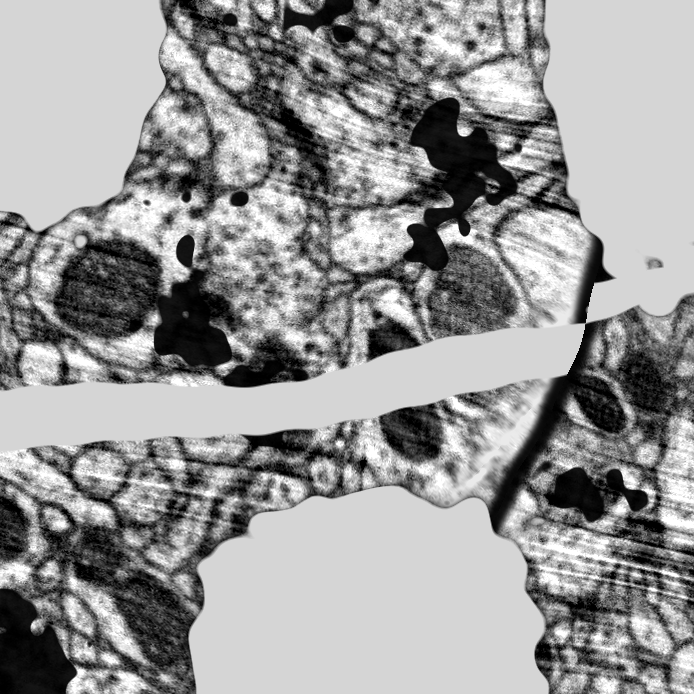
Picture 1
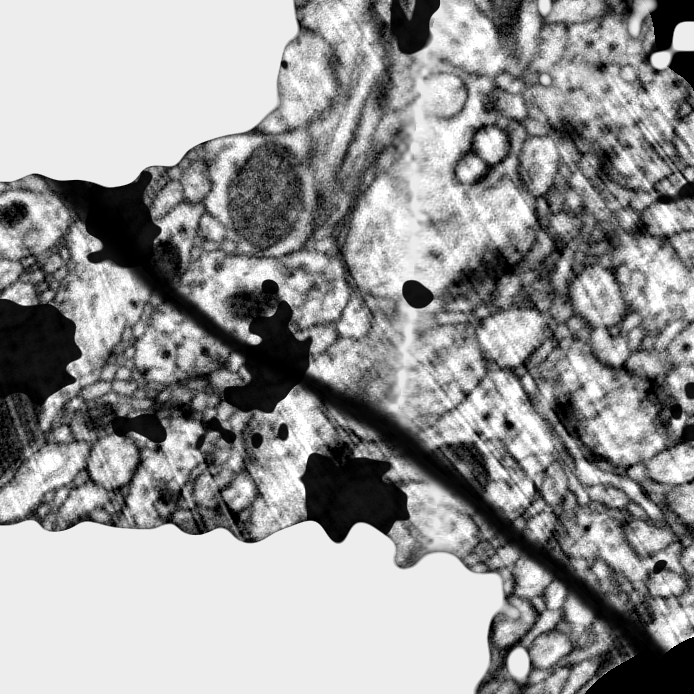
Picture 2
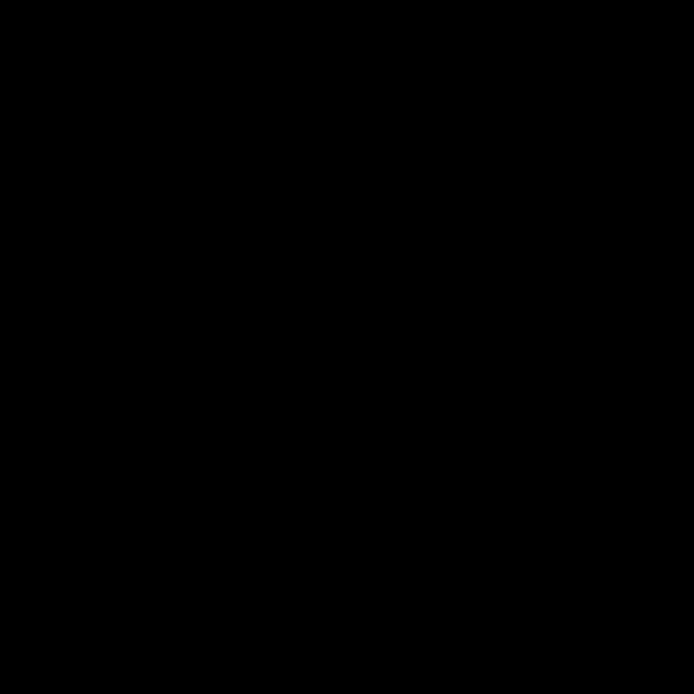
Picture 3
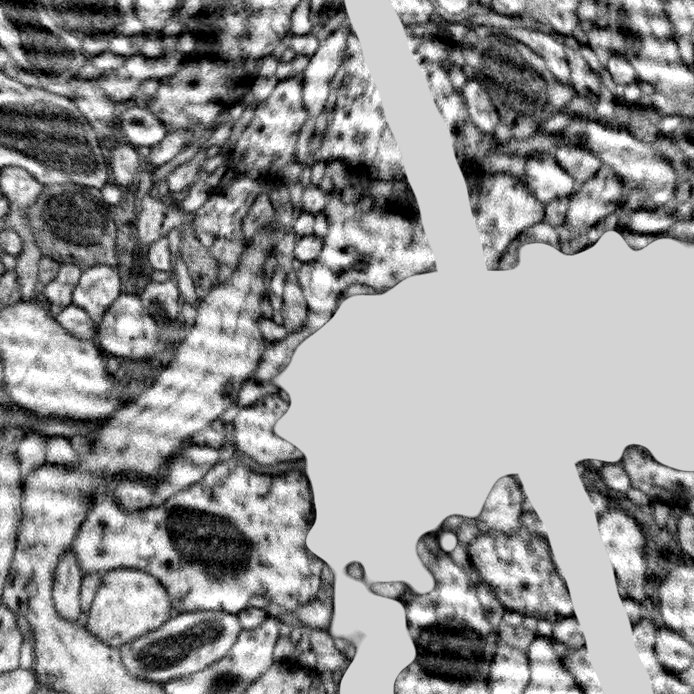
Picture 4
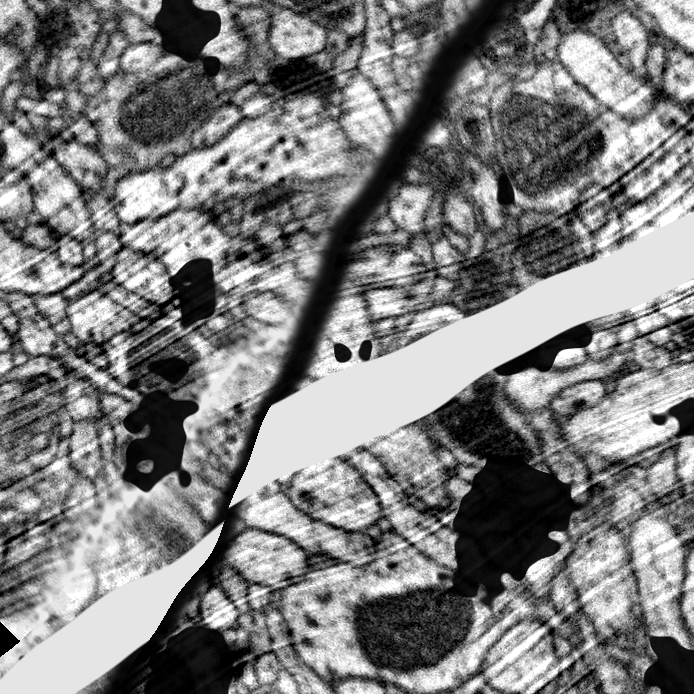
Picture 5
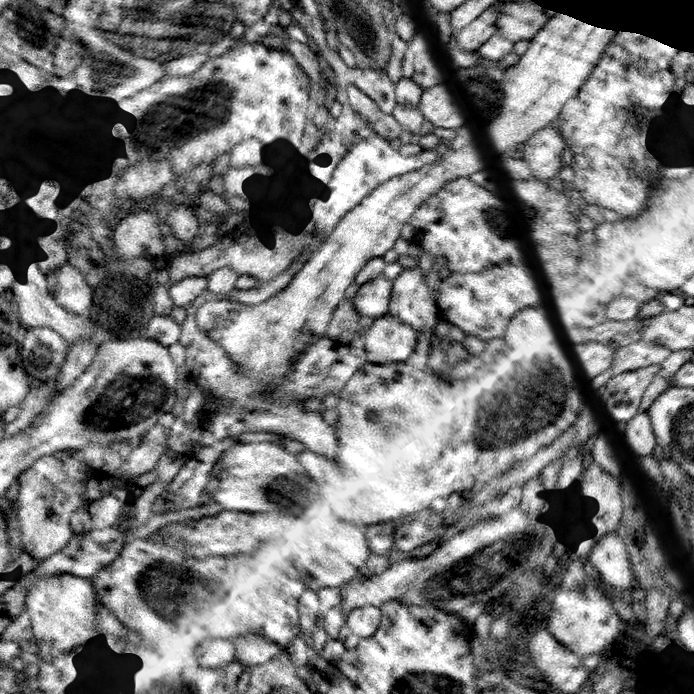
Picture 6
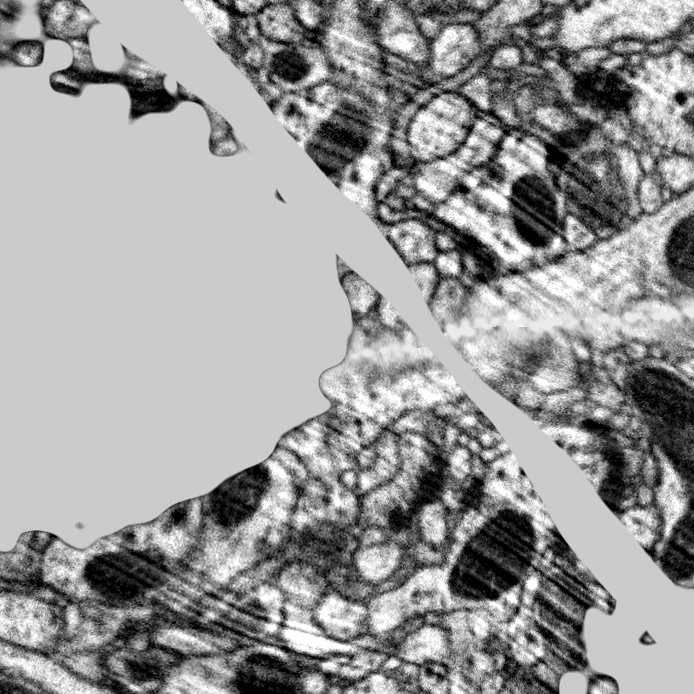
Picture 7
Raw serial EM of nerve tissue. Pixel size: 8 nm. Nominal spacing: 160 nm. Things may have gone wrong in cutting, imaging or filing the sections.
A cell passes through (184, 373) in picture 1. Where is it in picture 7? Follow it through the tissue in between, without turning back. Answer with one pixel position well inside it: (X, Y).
(353, 294)

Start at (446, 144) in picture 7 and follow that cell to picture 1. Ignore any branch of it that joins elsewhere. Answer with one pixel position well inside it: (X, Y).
(146, 498)

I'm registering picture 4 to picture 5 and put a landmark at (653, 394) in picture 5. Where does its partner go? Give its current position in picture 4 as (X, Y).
(16, 317)

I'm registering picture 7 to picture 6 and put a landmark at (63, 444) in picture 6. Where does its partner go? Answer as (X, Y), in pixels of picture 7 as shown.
(166, 564)

